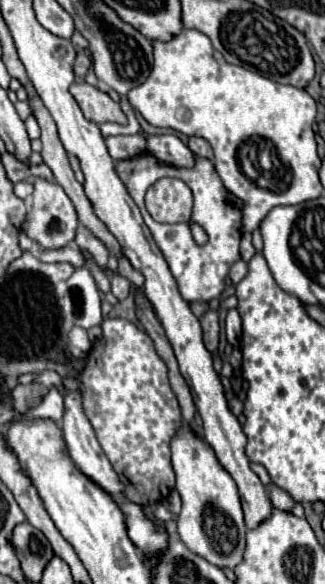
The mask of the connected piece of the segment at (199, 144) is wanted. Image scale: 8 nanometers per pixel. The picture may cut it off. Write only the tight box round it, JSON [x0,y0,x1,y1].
[187,138,213,160]

